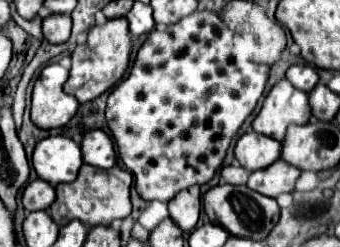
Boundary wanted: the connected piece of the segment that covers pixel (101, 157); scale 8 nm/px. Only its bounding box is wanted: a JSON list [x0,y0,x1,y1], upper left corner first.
[81,130,115,168]

